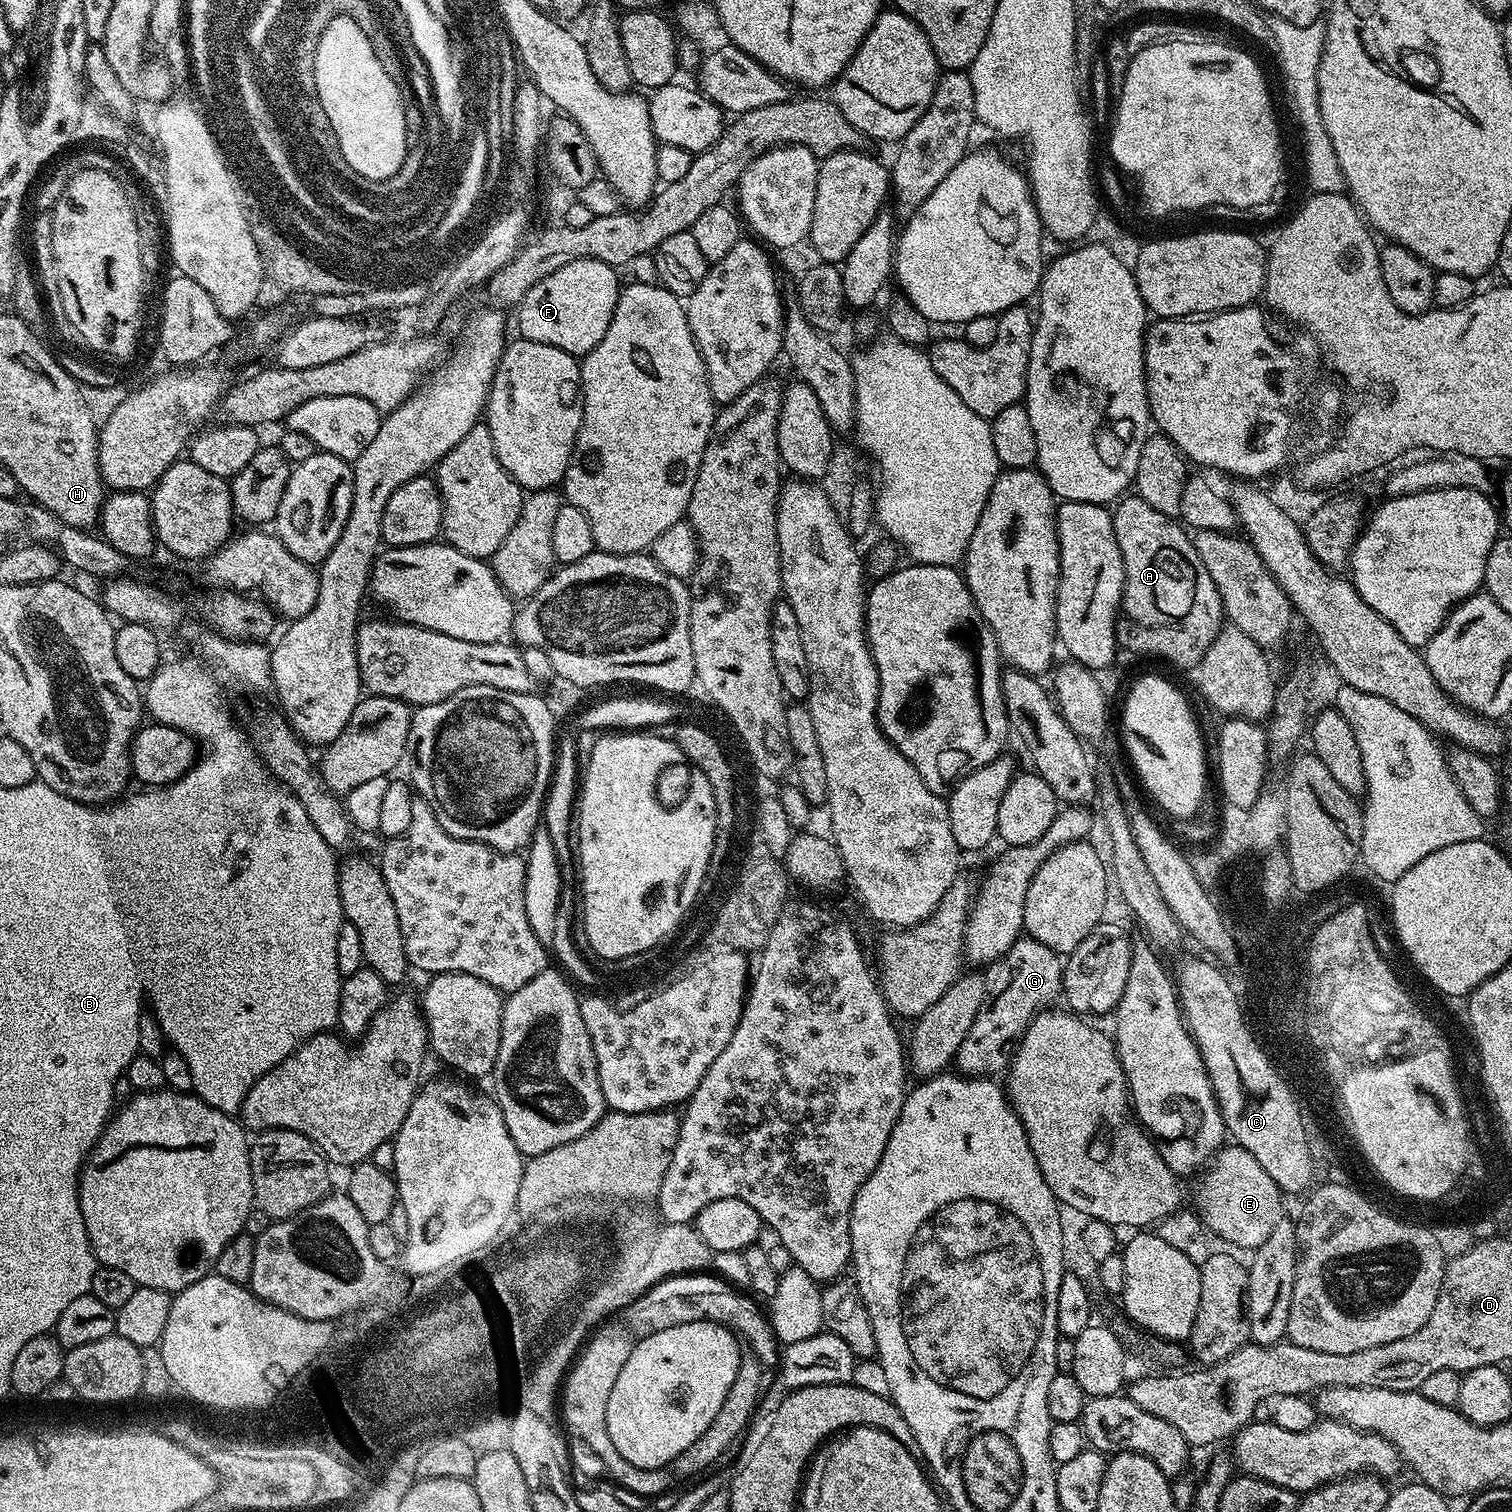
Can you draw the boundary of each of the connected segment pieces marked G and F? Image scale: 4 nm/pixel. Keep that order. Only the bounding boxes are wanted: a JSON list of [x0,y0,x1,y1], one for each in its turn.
[[954,936,1063,1078],[515,260,622,358]]

